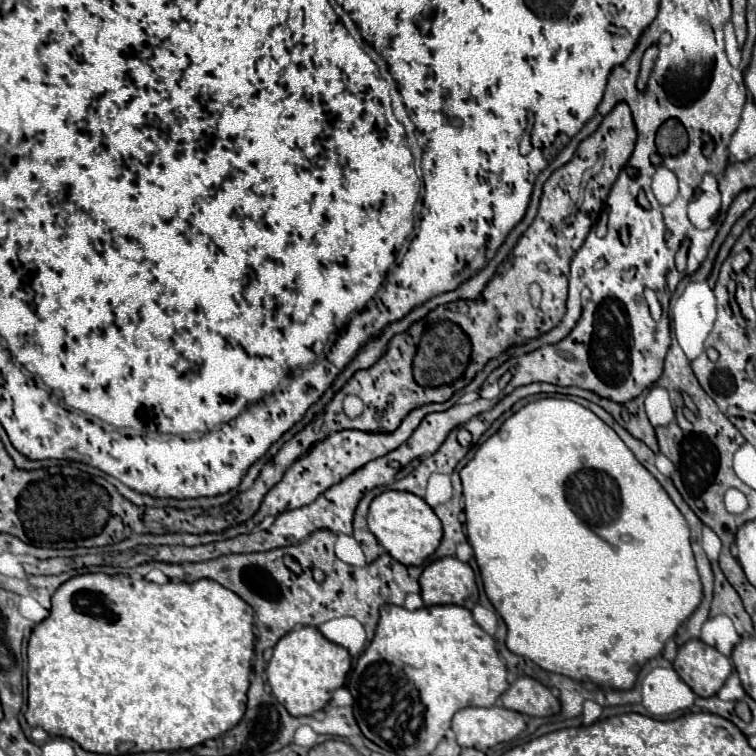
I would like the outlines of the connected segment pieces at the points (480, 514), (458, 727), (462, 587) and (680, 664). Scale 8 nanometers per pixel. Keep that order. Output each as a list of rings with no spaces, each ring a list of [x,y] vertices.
[[[543,397],[527,403],[513,413],[501,429],[491,435],[473,455],[473,459],[461,469],[463,483],[463,511],[467,541],[475,551],[475,561],[481,571],[483,587],[507,625],[507,647],[509,651],[531,659],[545,671],[567,675],[575,681],[591,681],[611,689],[631,689],[635,685],[639,669],[663,651],[669,637],[675,635],[677,627],[689,619],[703,597],[703,585],[695,567],[695,557],[689,541],[689,525],[679,513],[661,483],[635,459],[631,449],[619,439],[619,435],[605,425],[593,411],[571,399]]]
[[[463,707],[453,715],[451,729],[461,747],[485,751],[517,737],[525,729],[521,713],[505,707]]]
[[[441,557],[431,561],[421,577],[421,599],[425,605],[461,605],[473,609],[477,605],[477,585],[473,569],[457,557]]]
[[[691,639],[679,647],[673,669],[699,697],[713,697],[727,681],[731,661],[715,647],[709,647],[699,639]]]

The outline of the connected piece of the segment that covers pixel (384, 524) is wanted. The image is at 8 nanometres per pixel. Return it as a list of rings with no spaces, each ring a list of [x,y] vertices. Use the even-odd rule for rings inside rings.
[[[383,491],[369,505],[369,529],[385,551],[403,565],[421,565],[441,543],[443,529],[435,511],[417,495],[407,491]]]

